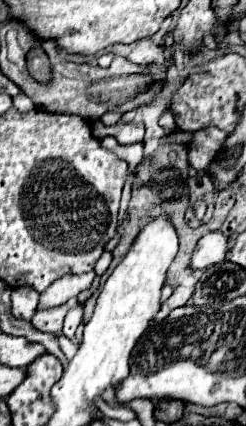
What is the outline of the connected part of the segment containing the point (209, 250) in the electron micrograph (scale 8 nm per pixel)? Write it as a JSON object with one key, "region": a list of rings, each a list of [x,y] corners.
{"region":[[[220,231],[206,233],[198,241],[196,249],[192,251],[190,267],[192,269],[206,269],[206,267],[210,267],[214,263],[224,261],[226,253],[228,253],[228,239]]]}

